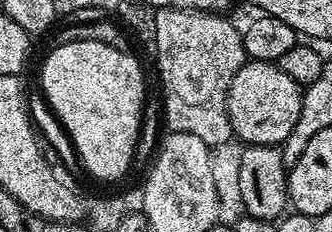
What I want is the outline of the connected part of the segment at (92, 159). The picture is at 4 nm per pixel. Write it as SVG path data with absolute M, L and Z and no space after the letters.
M106 42L56 44L40 68L40 84L50 107L68 131L84 168L96 180L120 180L132 168L136 143L140 140L140 115L144 112L144 72L131 51L114 50Z

